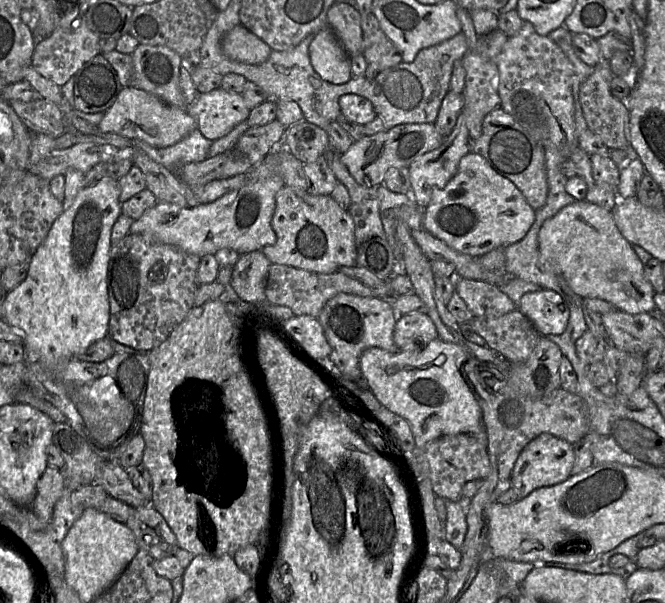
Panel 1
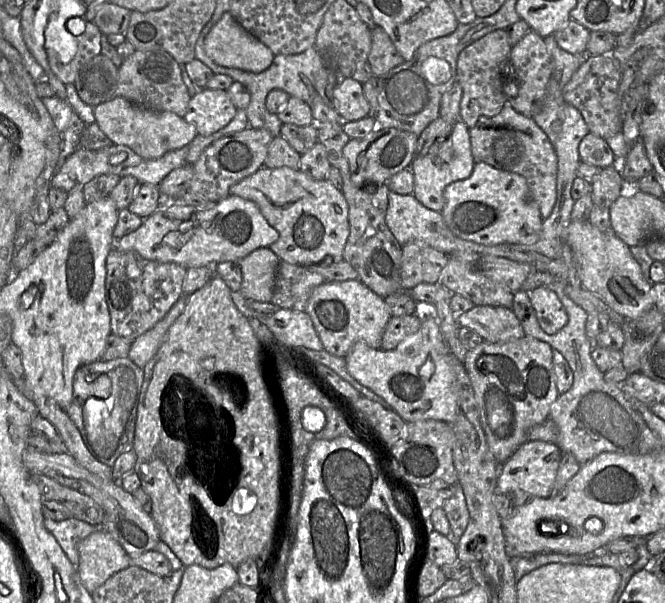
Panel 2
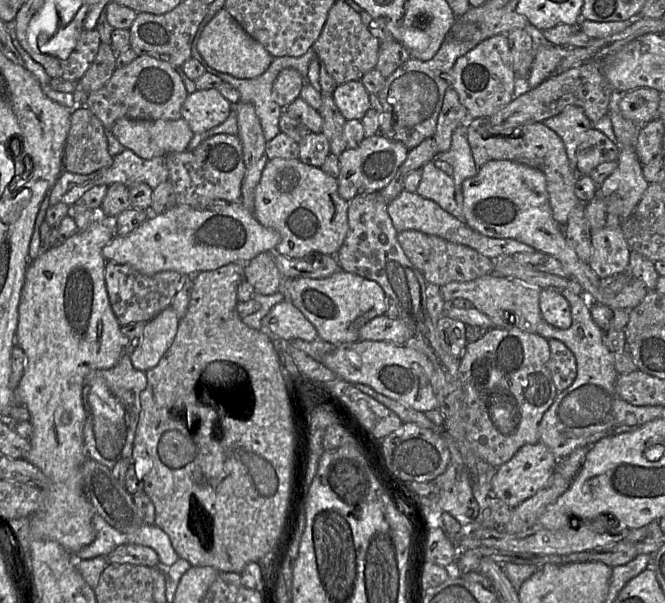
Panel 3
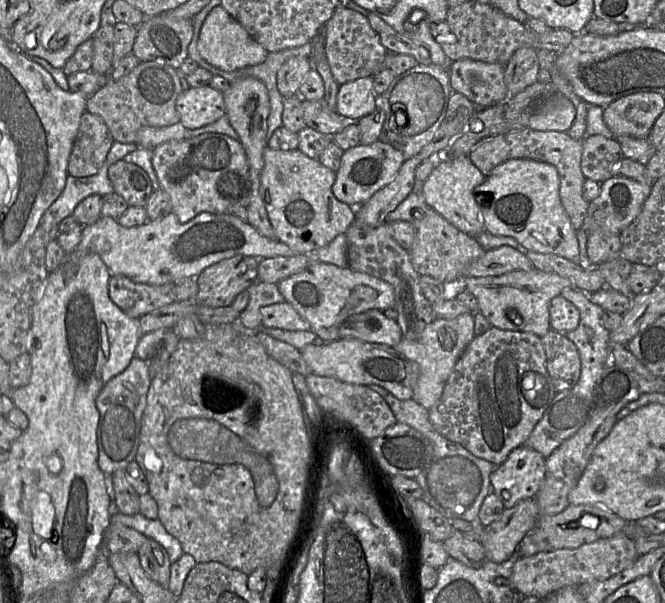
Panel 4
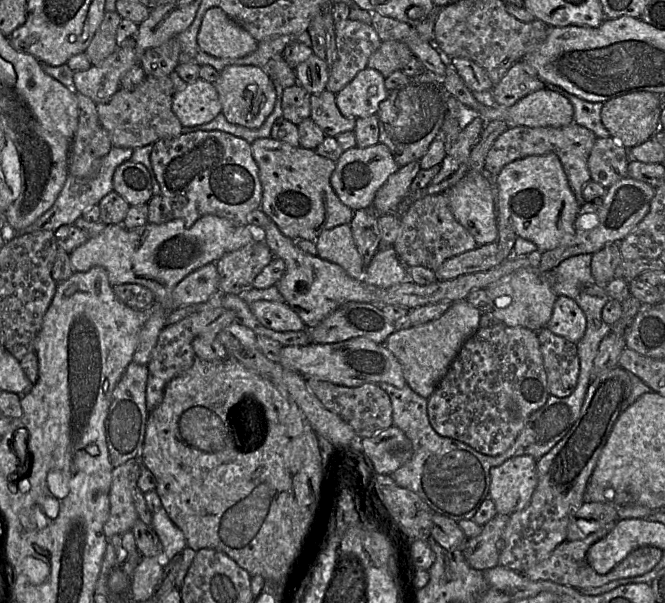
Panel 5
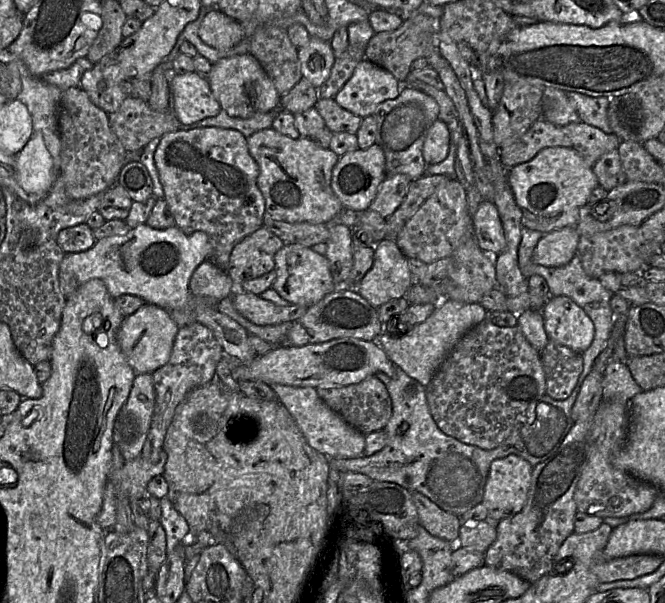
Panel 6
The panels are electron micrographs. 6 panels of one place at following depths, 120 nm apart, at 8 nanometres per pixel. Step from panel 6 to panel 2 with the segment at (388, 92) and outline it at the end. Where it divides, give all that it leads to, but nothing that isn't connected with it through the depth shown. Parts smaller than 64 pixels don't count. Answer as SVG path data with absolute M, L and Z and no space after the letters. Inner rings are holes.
M341 78L334 89L337 113L342 121L357 121L371 114L363 84L352 78Z

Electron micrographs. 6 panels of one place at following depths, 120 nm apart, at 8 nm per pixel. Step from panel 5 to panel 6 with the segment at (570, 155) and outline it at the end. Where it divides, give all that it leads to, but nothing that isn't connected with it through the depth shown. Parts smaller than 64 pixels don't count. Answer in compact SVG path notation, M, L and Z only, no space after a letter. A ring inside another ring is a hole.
M540 118L515 142L508 146L501 147L499 149L499 158L503 166L510 169L533 159L538 152L544 148L562 146L576 150L590 166L593 166L603 154L617 149L621 142L616 134L607 134L599 128L584 122L571 122L566 125L557 125Z

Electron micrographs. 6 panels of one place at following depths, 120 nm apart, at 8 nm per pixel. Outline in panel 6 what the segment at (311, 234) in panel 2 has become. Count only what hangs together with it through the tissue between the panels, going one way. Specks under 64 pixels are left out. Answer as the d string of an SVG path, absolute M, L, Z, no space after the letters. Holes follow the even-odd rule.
M273 127L262 129L247 137L247 144L251 156L259 166L257 185L265 199L265 213L289 223L319 224L330 222L345 208L331 187L332 170L340 156L330 148L322 148L308 137L293 139Z

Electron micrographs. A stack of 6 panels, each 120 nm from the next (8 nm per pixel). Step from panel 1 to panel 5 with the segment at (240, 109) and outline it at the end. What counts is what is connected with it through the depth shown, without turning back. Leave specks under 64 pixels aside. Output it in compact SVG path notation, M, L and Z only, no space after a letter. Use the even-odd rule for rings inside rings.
M199 78L193 83L177 85L172 99L172 110L182 126L192 127L212 121L222 111L222 105L214 84Z

